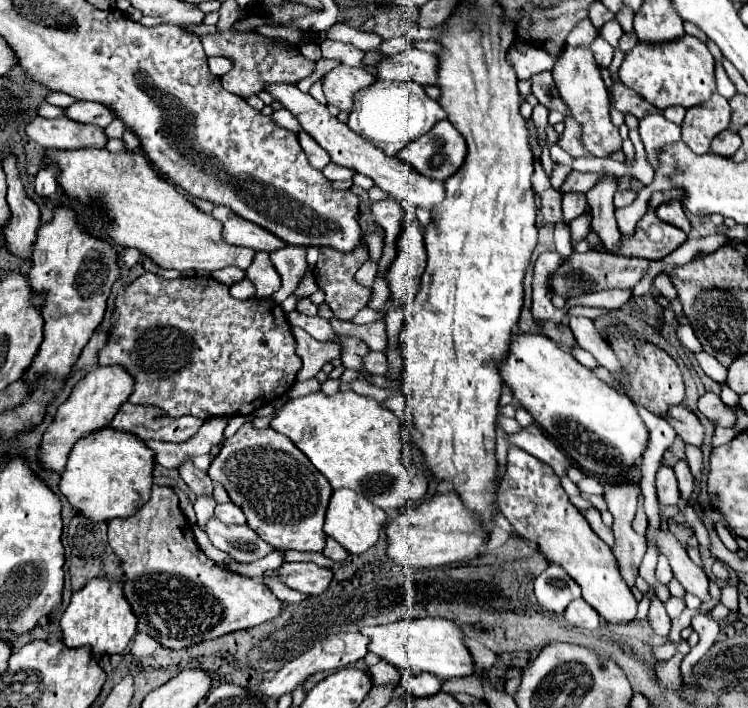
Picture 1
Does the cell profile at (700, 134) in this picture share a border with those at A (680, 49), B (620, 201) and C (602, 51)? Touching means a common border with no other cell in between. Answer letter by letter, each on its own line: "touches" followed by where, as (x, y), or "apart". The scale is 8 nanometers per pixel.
A: touches (703, 102)
B: apart
C: apart

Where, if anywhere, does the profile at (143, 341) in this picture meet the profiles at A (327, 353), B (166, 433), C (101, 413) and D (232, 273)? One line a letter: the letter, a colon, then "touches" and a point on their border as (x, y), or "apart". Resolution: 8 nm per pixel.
A: touches (296, 353)
B: touches (163, 411)
C: touches (126, 372)
D: touches (218, 280)

